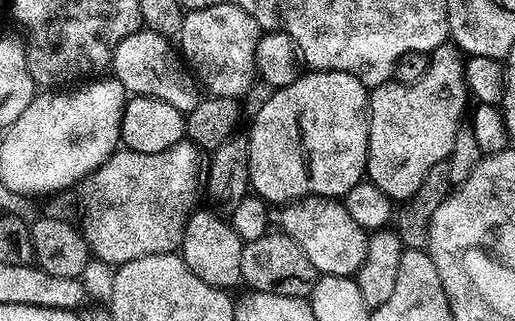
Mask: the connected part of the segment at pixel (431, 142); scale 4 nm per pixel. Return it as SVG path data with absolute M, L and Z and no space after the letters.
M449 42L431 52L426 75L418 78L418 82L389 82L371 89L366 176L393 202L403 202L418 194L426 174L434 166L445 163L454 150L454 138L462 127L460 118L470 101L464 80L465 61L460 49Z

